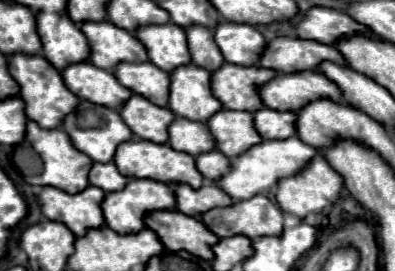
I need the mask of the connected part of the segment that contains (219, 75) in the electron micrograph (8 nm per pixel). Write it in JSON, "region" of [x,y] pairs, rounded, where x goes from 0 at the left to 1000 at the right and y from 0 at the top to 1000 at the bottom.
{"region":[[[565,232],[534,269],[534,336],[570,402],[610,402],[646,417],[666,395],[651,328],[691,284],[696,269],[686,255],[666,255],[656,240],[620,247]]]}

